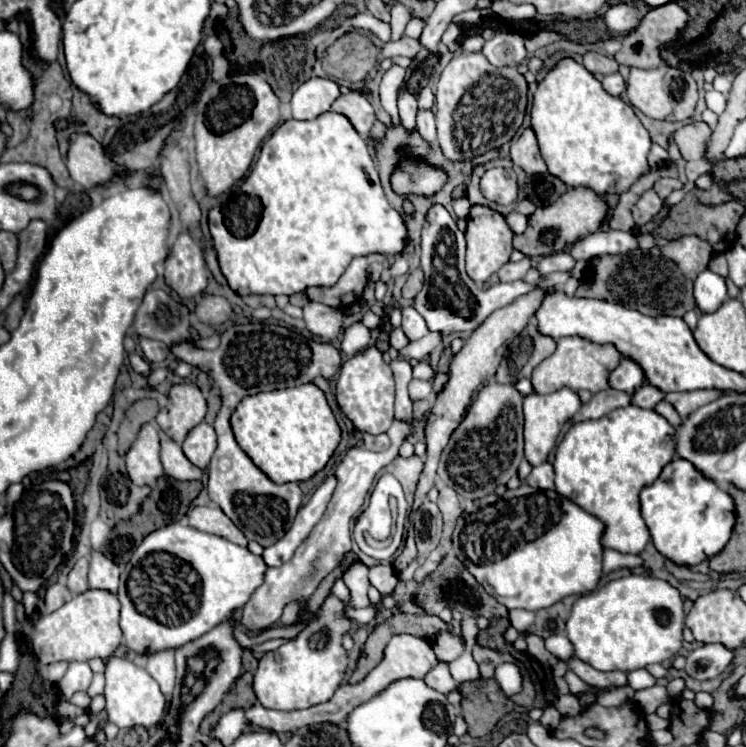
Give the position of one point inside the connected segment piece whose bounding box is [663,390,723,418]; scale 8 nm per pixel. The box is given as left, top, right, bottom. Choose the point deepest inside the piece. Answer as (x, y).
(684, 402)

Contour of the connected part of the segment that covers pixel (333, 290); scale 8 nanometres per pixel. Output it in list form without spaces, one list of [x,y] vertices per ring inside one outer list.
[[[369,254],[369,256],[359,256],[355,258],[345,274],[339,278],[339,282],[335,286],[329,288],[307,288],[305,294],[309,300],[313,302],[321,302],[327,304],[331,308],[347,308],[353,302],[357,302],[363,294],[363,288],[367,284],[367,266],[373,262],[381,262],[387,264],[387,256],[383,254]]]

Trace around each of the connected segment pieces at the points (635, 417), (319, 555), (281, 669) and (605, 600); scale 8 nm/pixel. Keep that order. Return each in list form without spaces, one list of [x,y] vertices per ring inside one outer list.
[[[629,404],[625,408],[613,410],[607,418],[579,422],[569,428],[569,432],[555,450],[553,460],[555,490],[605,524],[605,532],[601,538],[603,548],[613,548],[621,554],[641,554],[651,534],[641,518],[639,492],[641,488],[657,480],[663,466],[669,464],[673,456],[675,456],[675,428],[655,410],[643,410]]]
[[[397,420],[391,424],[389,428],[389,438],[391,438],[391,446],[383,452],[371,452],[371,454],[363,454],[363,448],[351,448],[345,458],[341,460],[341,464],[335,470],[335,478],[337,478],[337,488],[329,500],[329,506],[323,514],[323,518],[319,520],[319,524],[311,530],[309,538],[297,548],[297,552],[293,554],[293,558],[279,566],[279,568],[269,568],[265,574],[265,582],[253,592],[251,600],[245,604],[239,624],[243,626],[245,632],[253,632],[259,634],[263,630],[267,630],[269,626],[273,626],[281,614],[283,608],[289,602],[299,604],[299,608],[305,608],[305,604],[309,602],[311,594],[317,590],[317,586],[321,584],[321,580],[331,574],[341,562],[343,558],[351,552],[351,534],[353,534],[353,520],[361,514],[361,506],[365,502],[365,498],[371,494],[373,488],[373,480],[379,476],[379,472],[383,470],[383,466],[391,464],[391,460],[395,460],[395,456],[399,454],[401,444],[415,434],[413,424]]]
[[[331,594],[321,606],[321,616],[313,620],[305,630],[301,630],[297,634],[297,640],[287,642],[273,652],[267,652],[259,660],[253,690],[257,694],[257,700],[265,708],[285,712],[301,710],[327,702],[333,696],[349,664],[347,652],[341,646],[341,638],[349,630],[351,622],[343,618],[343,610],[345,604]]]
[[[631,574],[579,596],[567,620],[567,638],[575,648],[575,658],[593,668],[631,672],[673,658],[683,646],[683,624],[683,598],[671,584]]]

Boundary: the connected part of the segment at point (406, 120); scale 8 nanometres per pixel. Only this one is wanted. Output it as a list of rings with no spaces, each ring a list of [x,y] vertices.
[[[401,90],[399,94],[399,116],[401,116],[401,126],[405,128],[407,134],[413,134],[417,130],[417,98],[409,94],[407,90]]]

